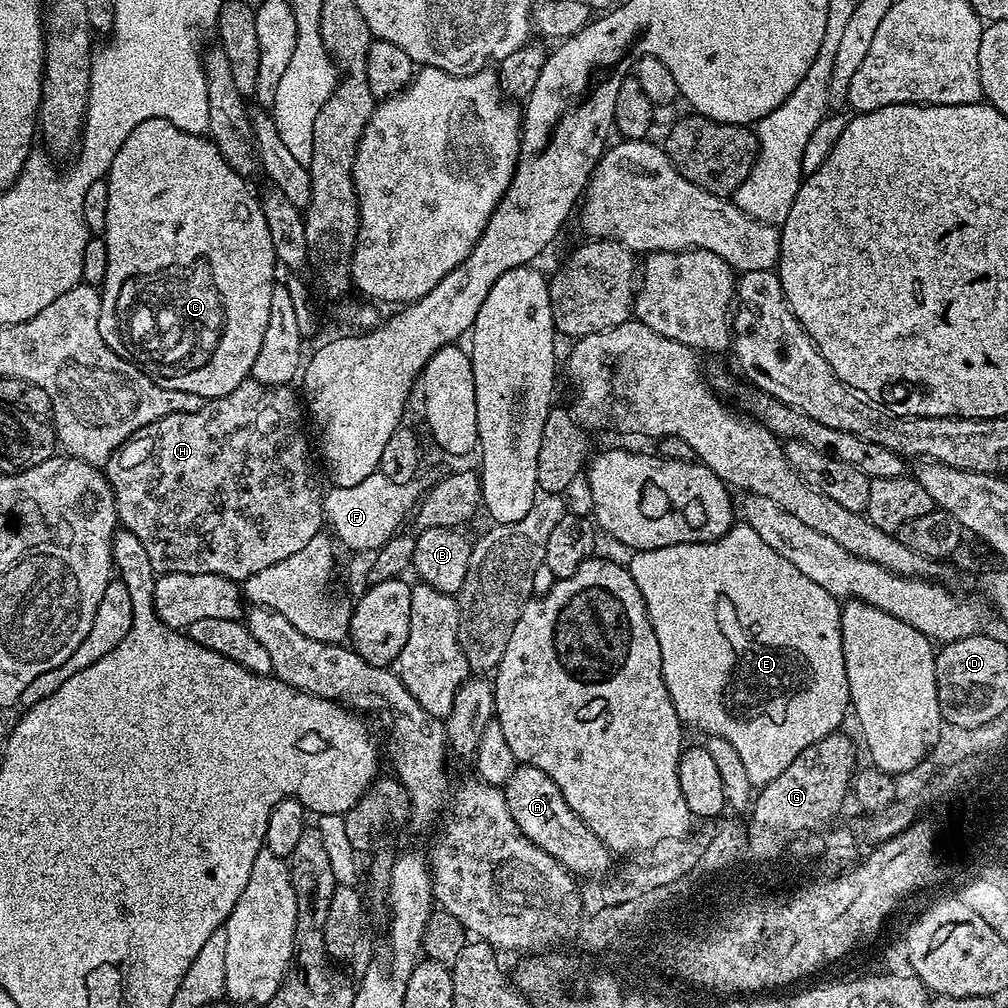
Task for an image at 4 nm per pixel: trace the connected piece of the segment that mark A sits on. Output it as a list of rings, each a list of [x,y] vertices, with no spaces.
[[[520,764],[502,785],[506,806],[510,806],[512,823],[516,832],[526,834],[534,846],[546,850],[576,878],[600,878],[608,868],[610,853],[598,834],[584,824],[583,818],[566,802],[562,790],[542,770],[529,764]]]

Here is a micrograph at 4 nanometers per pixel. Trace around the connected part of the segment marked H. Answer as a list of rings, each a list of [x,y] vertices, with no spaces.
[[[243,380],[234,390],[230,390],[230,394],[219,396],[217,400],[207,401],[198,410],[193,412],[179,412],[178,414],[170,414],[166,418],[158,418],[158,422],[150,422],[150,426],[146,426],[142,430],[138,430],[131,438],[124,441],[120,445],[118,451],[109,458],[106,465],[106,475],[112,486],[112,493],[116,498],[116,513],[121,525],[127,531],[134,534],[134,538],[138,538],[138,542],[142,542],[142,556],[147,560],[153,573],[163,574],[166,572],[181,572],[182,574],[218,574],[225,576],[237,582],[249,580],[254,574],[258,574],[258,570],[266,570],[266,566],[274,566],[274,562],[282,562],[282,558],[290,558],[290,554],[298,554],[298,550],[302,550],[302,546],[306,546],[306,542],[310,542],[310,538],[321,535],[322,529],[325,527],[324,518],[324,497],[325,493],[320,492],[320,480],[316,477],[316,468],[312,465],[312,452],[308,449],[308,436],[304,433],[304,420],[306,424],[306,416],[302,411],[302,400],[299,395],[292,393],[293,389],[288,386],[269,386],[267,384],[259,384],[257,380]]]

